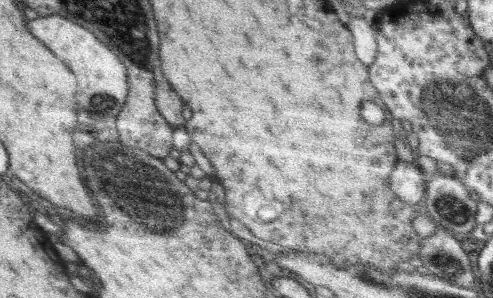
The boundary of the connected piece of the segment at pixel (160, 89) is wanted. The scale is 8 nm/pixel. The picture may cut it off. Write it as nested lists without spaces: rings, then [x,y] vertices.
[[[156,68],[153,73],[155,78],[155,105],[158,113],[174,128],[184,126],[186,120],[182,117],[183,100],[163,76],[160,68]]]

